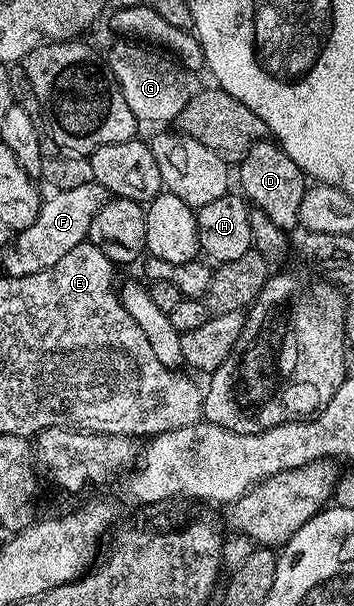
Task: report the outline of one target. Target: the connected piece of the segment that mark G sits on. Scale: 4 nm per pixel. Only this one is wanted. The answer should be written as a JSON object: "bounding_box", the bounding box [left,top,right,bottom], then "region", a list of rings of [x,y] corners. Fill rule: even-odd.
{"bounding_box":[105,39,199,125],"region":[[[127,39],[116,41],[117,43],[108,53],[105,53],[105,60],[109,71],[123,89],[123,97],[126,98],[131,113],[134,113],[138,122],[142,124],[165,123],[161,125],[167,125],[174,122],[199,89],[196,74],[186,70],[160,50]]]}

